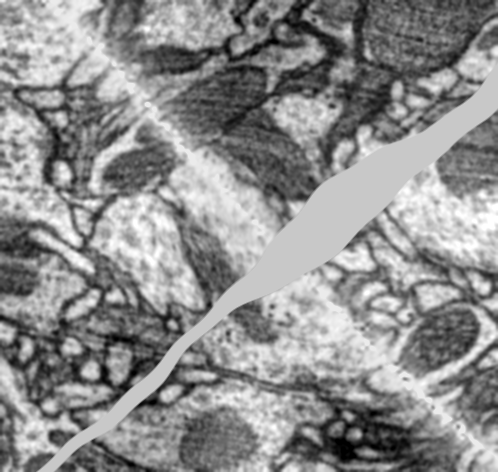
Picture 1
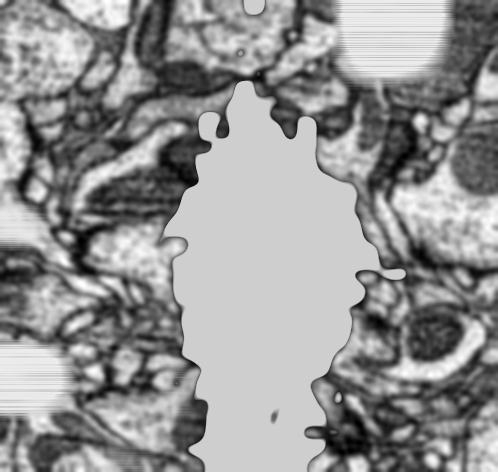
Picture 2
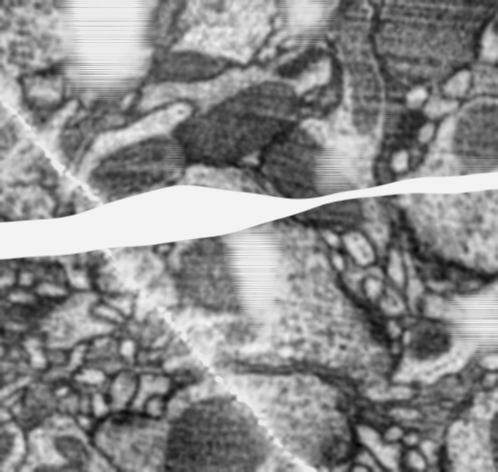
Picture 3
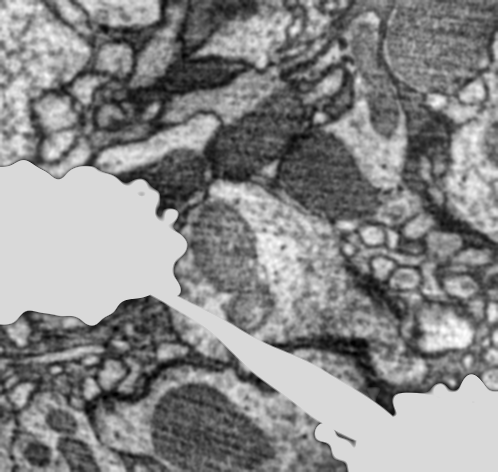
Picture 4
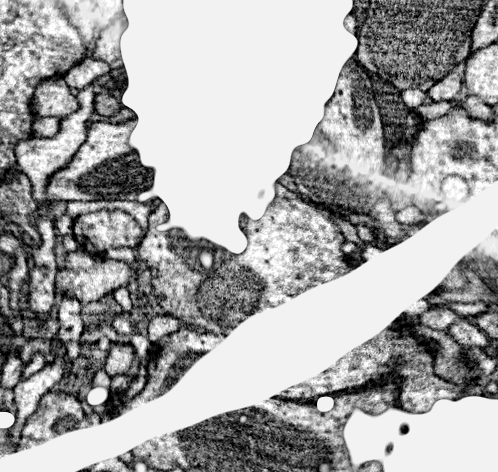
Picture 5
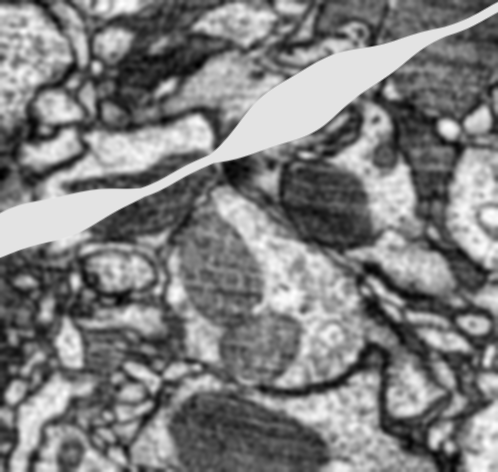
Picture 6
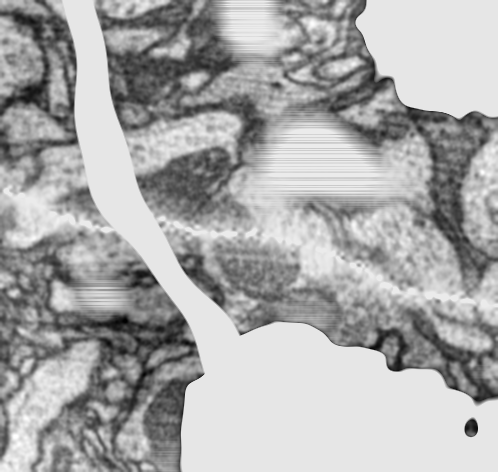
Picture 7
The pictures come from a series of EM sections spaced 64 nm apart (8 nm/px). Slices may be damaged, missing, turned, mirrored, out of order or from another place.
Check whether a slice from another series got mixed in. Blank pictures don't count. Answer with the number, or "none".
none

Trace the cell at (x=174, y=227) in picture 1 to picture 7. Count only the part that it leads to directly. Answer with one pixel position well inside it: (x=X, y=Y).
(x=90, y=263)

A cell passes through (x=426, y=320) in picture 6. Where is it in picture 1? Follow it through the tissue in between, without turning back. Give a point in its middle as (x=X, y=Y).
(x=391, y=303)

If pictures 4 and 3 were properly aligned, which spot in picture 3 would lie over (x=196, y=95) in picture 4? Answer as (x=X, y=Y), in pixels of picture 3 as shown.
(x=178, y=84)

